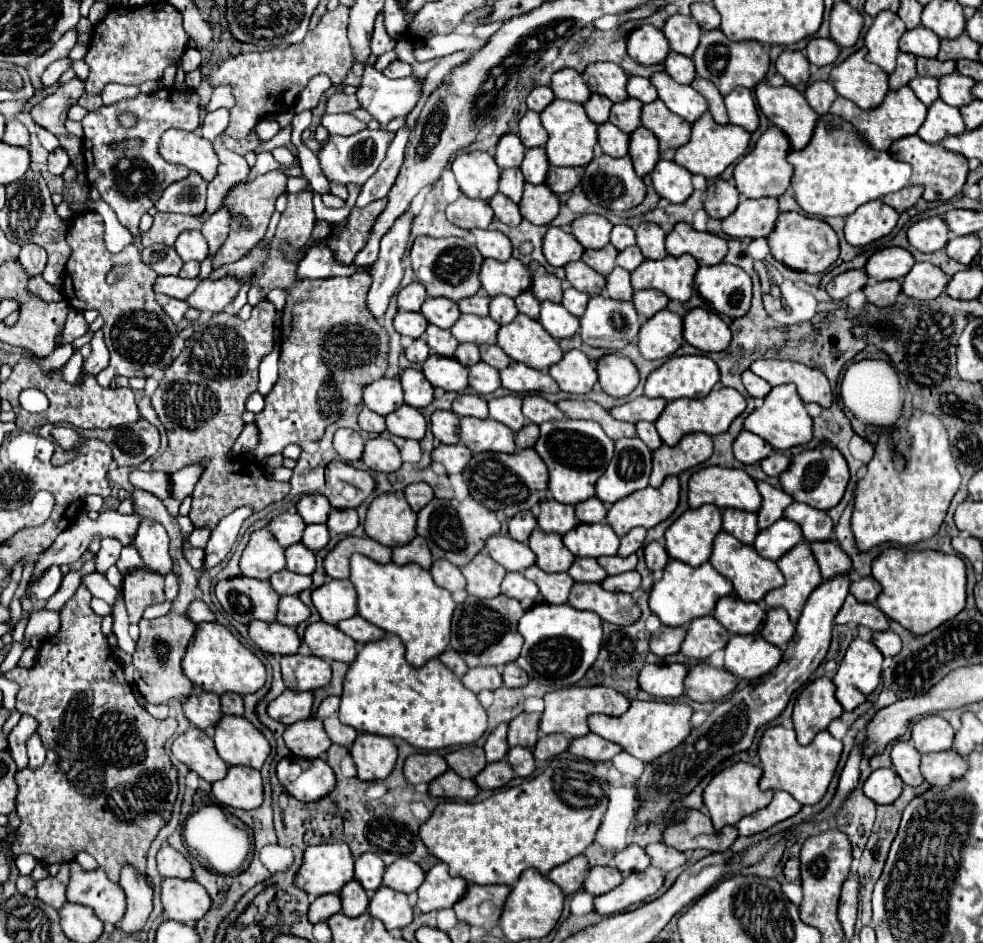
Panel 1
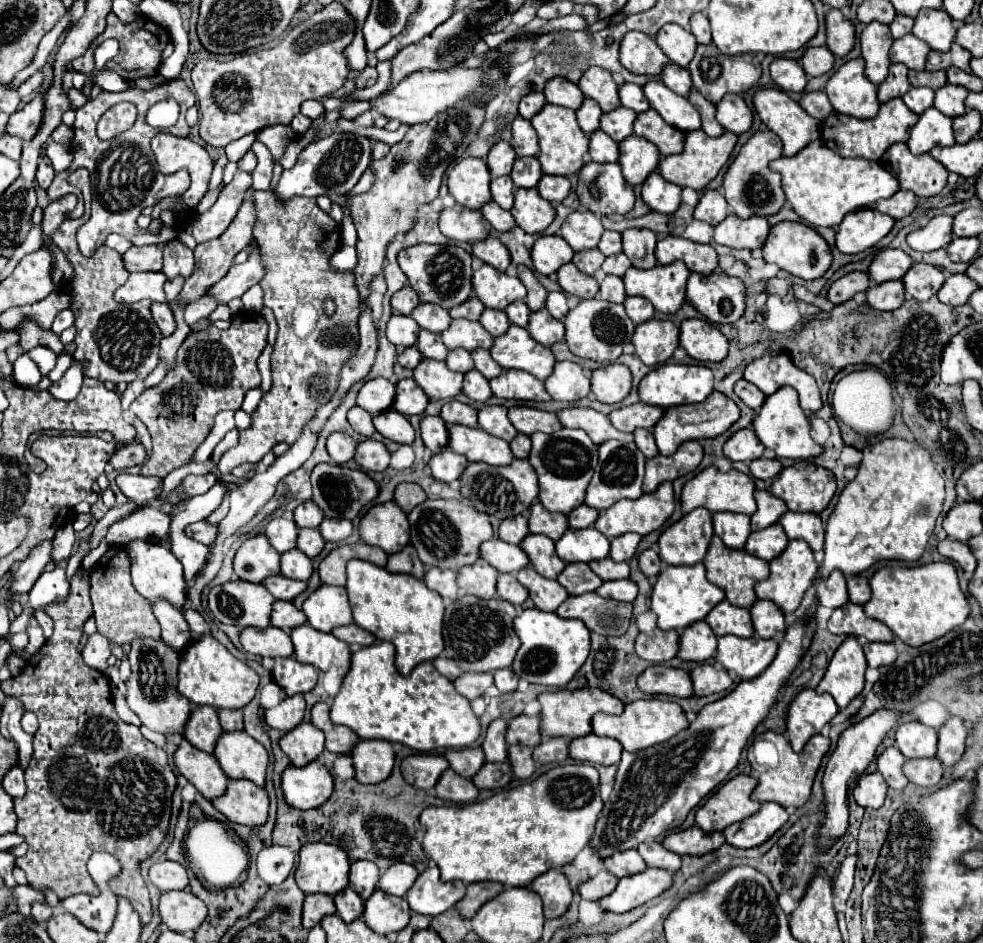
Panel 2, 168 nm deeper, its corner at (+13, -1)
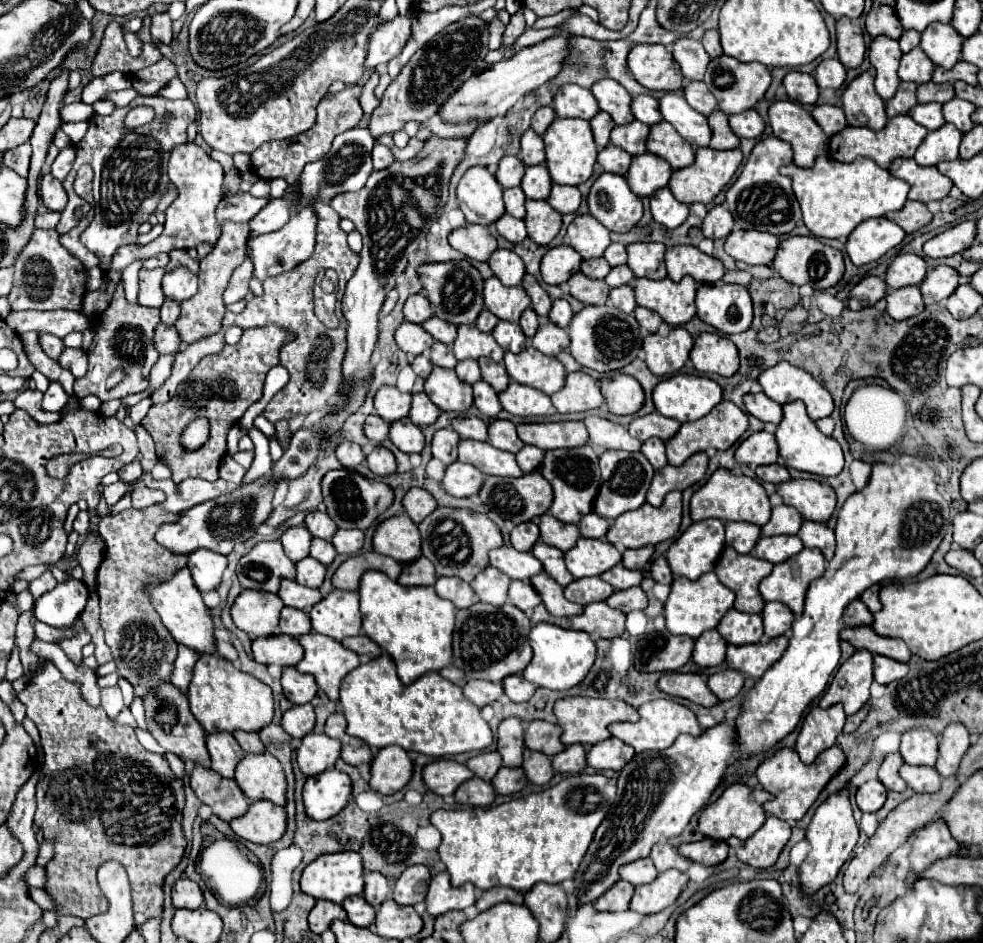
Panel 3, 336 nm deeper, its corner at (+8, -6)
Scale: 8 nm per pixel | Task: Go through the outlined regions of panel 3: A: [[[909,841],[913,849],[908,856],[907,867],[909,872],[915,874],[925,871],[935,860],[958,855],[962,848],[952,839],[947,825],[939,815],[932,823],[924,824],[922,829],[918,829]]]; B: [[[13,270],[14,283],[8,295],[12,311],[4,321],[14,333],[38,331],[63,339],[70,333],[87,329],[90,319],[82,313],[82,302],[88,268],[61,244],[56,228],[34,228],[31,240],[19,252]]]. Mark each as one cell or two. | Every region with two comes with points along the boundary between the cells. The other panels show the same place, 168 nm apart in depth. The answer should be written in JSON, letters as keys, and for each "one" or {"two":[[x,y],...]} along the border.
{"A":"one","B":{"two":[[12,311],[23,309],[69,309],[81,312]]}}

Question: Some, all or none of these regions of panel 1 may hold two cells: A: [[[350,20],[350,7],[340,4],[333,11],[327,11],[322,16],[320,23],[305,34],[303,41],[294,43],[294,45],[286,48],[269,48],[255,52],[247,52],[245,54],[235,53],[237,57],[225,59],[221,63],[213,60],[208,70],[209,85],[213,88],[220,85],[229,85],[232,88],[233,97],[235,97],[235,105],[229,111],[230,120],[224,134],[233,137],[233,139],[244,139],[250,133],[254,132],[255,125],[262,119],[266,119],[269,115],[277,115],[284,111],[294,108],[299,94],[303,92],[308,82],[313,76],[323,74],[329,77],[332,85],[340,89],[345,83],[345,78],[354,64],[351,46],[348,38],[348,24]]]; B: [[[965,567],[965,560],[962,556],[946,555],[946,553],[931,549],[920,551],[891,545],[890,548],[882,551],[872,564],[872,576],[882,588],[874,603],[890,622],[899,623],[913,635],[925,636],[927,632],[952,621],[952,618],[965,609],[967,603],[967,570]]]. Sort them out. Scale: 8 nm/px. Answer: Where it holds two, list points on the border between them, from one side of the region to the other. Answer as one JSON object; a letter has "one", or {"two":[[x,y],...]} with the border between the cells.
{"A":"one","B":"one"}

